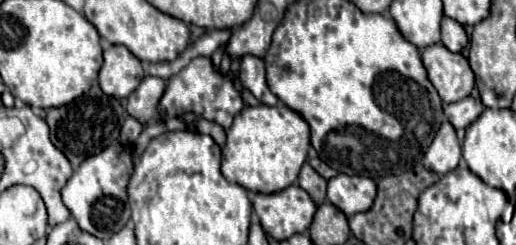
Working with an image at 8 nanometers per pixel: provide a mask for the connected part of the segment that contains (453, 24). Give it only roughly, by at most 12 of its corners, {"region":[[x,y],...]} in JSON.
{"region":[[442,19],[442,43],[452,53],[468,45],[458,21]]}

